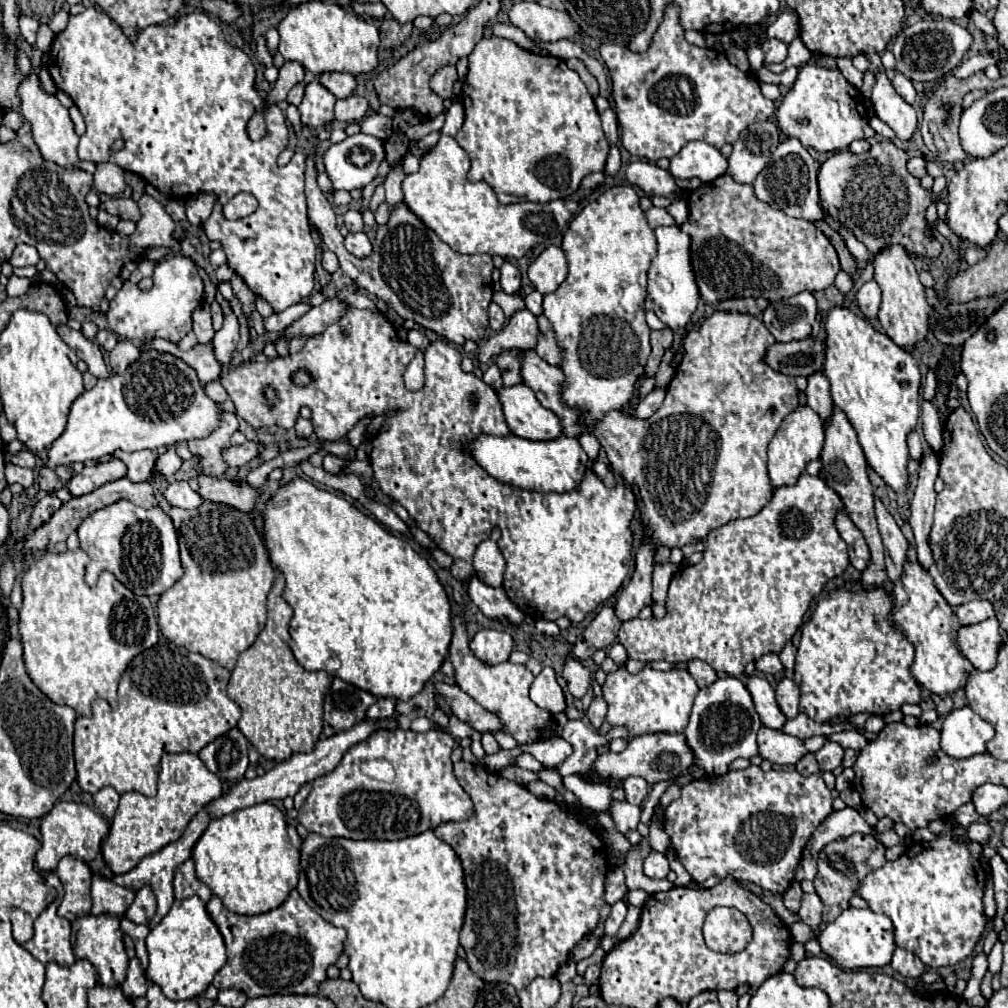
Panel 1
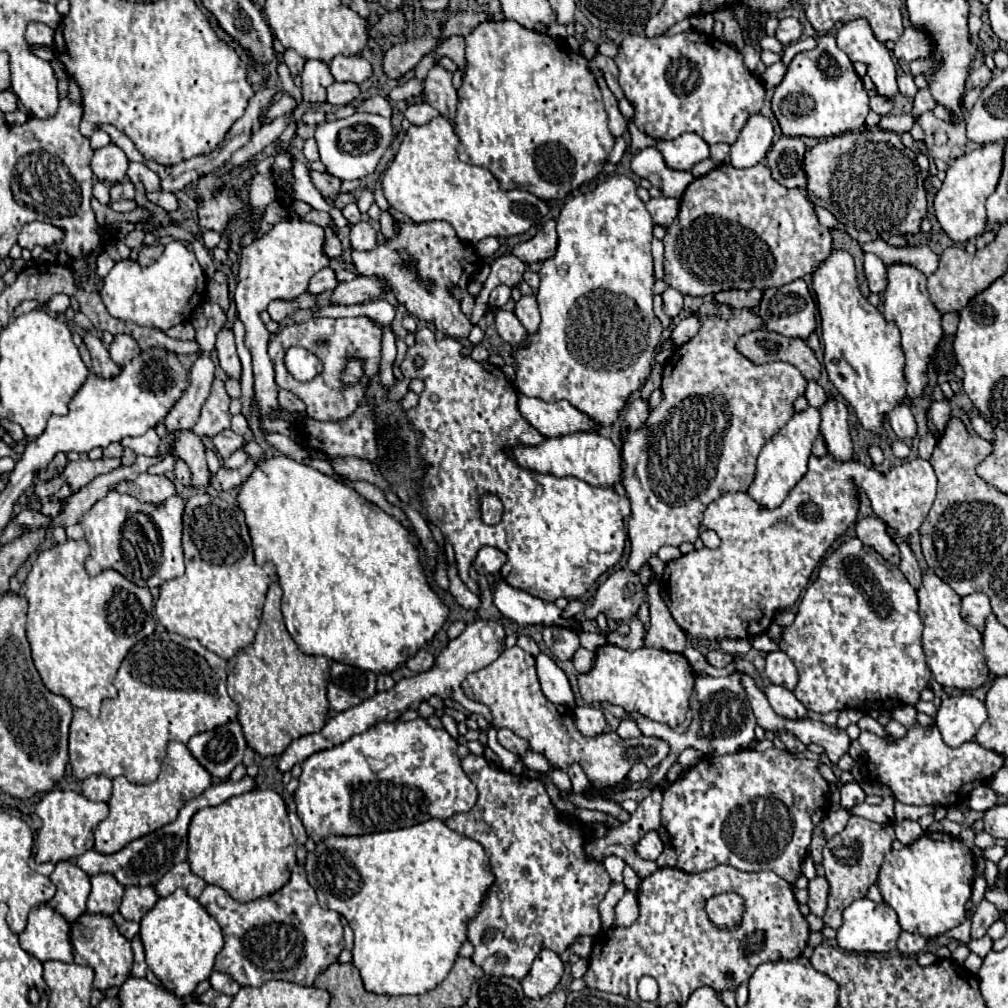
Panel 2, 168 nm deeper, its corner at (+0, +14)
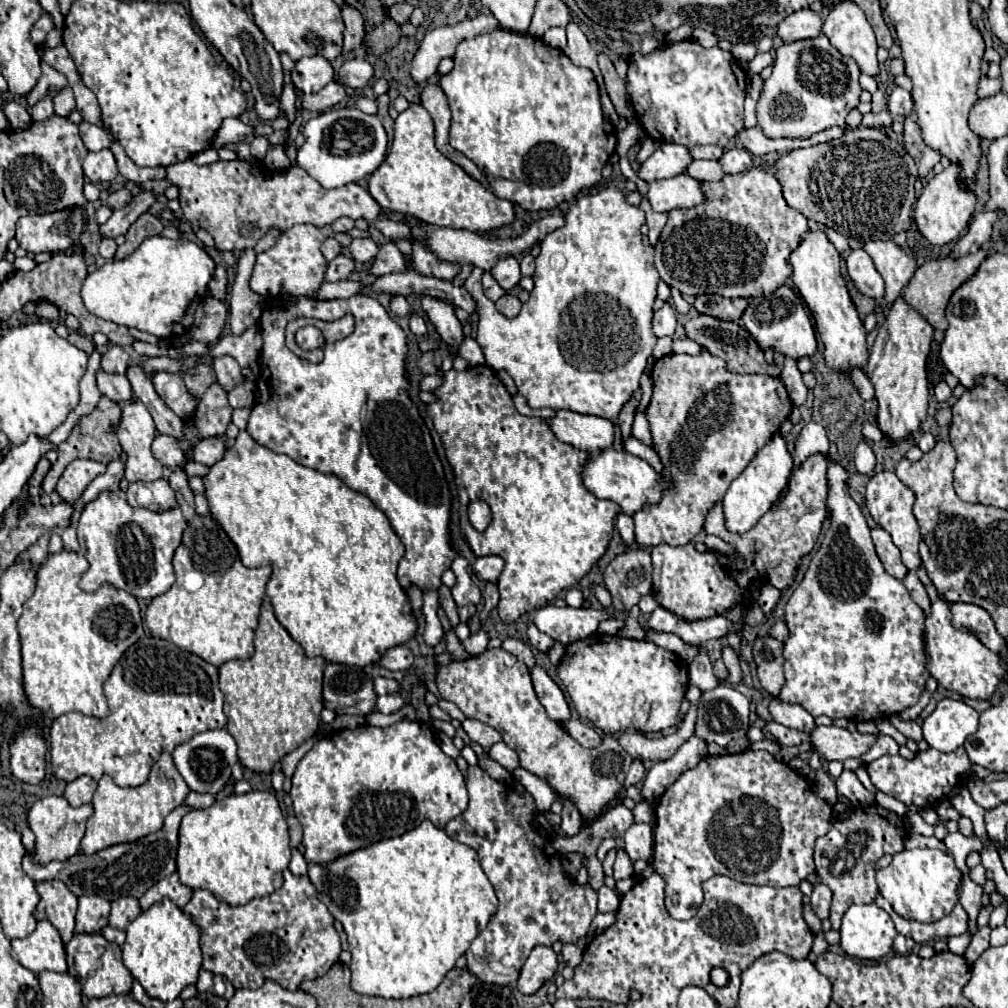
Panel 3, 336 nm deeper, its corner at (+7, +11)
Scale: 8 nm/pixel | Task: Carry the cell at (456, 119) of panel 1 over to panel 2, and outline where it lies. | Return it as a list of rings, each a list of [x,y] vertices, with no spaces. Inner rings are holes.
[[[409,102],[409,108],[405,110],[405,118],[413,124],[413,126],[423,126],[427,124],[431,118],[441,116],[435,108],[431,108],[425,102]]]

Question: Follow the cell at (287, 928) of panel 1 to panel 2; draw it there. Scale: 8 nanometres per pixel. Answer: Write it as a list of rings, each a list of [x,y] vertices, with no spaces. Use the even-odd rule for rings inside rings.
[[[303,866],[293,868],[291,880],[281,890],[247,904],[235,902],[219,886],[205,886],[197,900],[219,922],[225,936],[225,946],[215,960],[215,972],[229,974],[241,986],[261,986],[271,978],[313,986],[315,978],[337,962],[339,952],[345,948],[341,916],[317,904]]]

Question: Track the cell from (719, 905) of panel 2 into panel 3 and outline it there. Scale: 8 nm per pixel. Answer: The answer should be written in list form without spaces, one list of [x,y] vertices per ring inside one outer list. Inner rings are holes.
[[[768,751],[704,757],[664,791],[656,807],[652,867],[666,881],[666,911],[674,919],[692,919],[702,901],[700,885],[712,875],[730,875],[734,881],[752,885],[800,885],[800,881],[814,873],[814,841],[826,835],[832,823],[834,807],[818,795],[816,785],[774,759]]]

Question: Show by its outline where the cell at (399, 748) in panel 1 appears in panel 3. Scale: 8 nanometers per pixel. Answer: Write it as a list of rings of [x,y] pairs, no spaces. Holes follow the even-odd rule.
[[[400,721],[400,723],[394,723],[390,727],[372,727],[372,725],[360,725],[356,729],[340,729],[336,733],[330,733],[328,737],[320,739],[298,763],[294,775],[292,775],[292,791],[290,791],[290,797],[294,801],[294,813],[296,817],[300,819],[302,827],[304,827],[304,857],[308,863],[318,863],[318,865],[328,865],[330,861],[342,857],[342,855],[348,855],[352,851],[358,851],[358,849],[364,849],[372,843],[378,843],[382,839],[390,839],[390,837],[398,837],[398,835],[404,835],[406,831],[412,831],[414,827],[418,827],[424,819],[430,819],[438,829],[444,829],[446,823],[450,819],[454,819],[456,815],[460,815],[466,807],[468,807],[468,791],[466,791],[466,783],[464,783],[464,777],[456,765],[456,761],[448,755],[442,753],[442,749],[438,747],[430,727],[420,723],[420,721]]]

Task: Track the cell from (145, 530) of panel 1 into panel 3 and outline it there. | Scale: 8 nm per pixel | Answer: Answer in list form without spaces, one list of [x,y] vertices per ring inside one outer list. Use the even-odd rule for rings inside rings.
[[[102,491],[100,497],[92,503],[88,503],[80,515],[78,521],[78,541],[80,541],[80,551],[88,559],[90,569],[82,575],[80,579],[80,589],[86,593],[98,591],[104,583],[110,583],[116,589],[122,589],[134,597],[142,599],[154,599],[162,593],[166,593],[172,583],[174,583],[174,569],[172,569],[172,555],[176,547],[180,545],[182,533],[186,529],[186,521],[180,509],[172,511],[162,511],[154,513],[142,507],[130,507],[126,501],[124,491]]]

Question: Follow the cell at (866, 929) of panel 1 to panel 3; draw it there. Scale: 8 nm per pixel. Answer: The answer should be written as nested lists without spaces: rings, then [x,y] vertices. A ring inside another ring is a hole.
[[[876,903],[852,905],[842,919],[840,927],[844,953],[856,959],[882,959],[892,953],[892,941],[896,937],[890,915]]]

